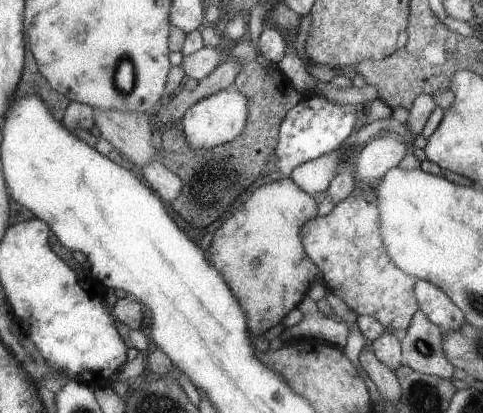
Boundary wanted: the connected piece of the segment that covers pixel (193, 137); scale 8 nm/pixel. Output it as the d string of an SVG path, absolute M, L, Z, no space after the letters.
M222 89L213 95L196 101L181 118L179 126L183 130L189 145L192 148L214 148L218 144L224 144L228 140L236 138L244 130L246 118L248 118L246 107L249 98L240 91L234 89Z

